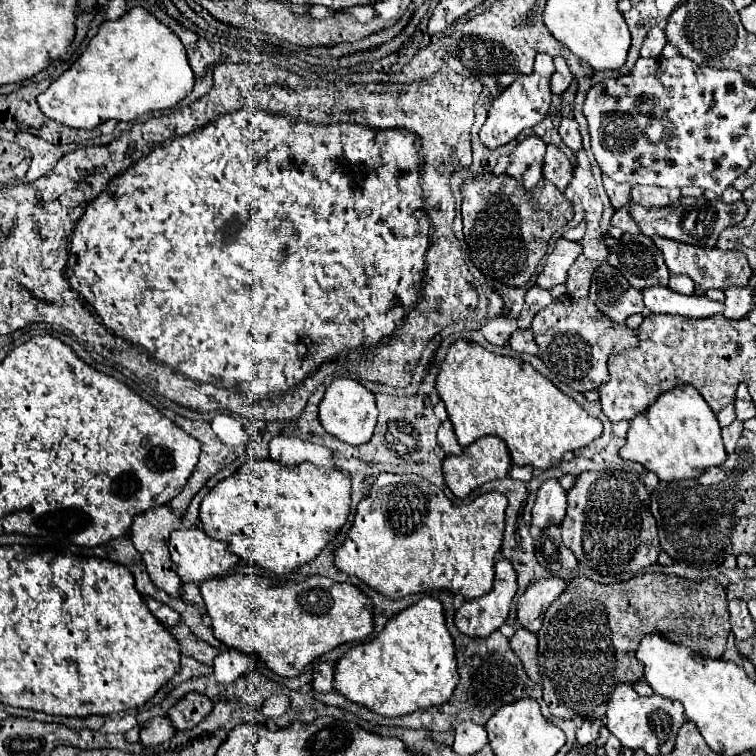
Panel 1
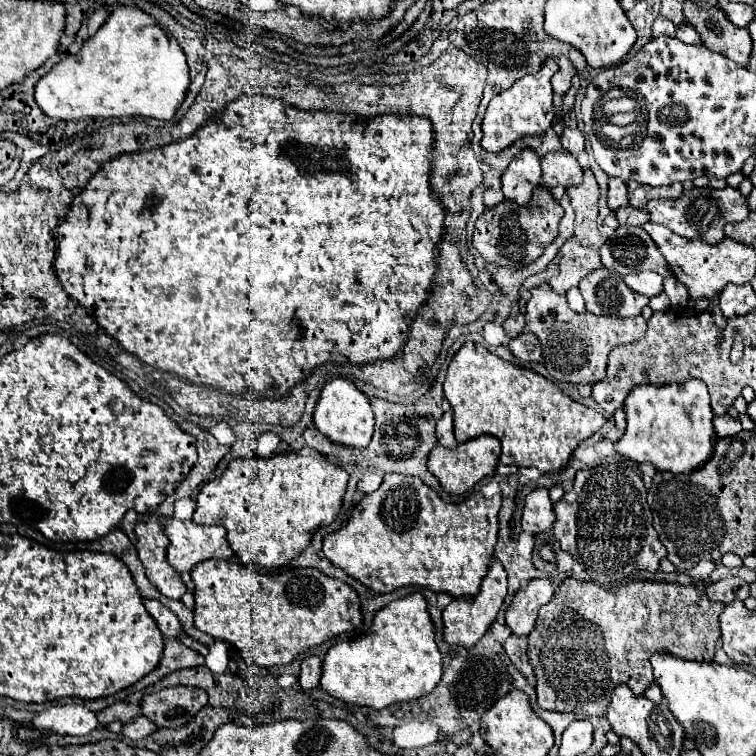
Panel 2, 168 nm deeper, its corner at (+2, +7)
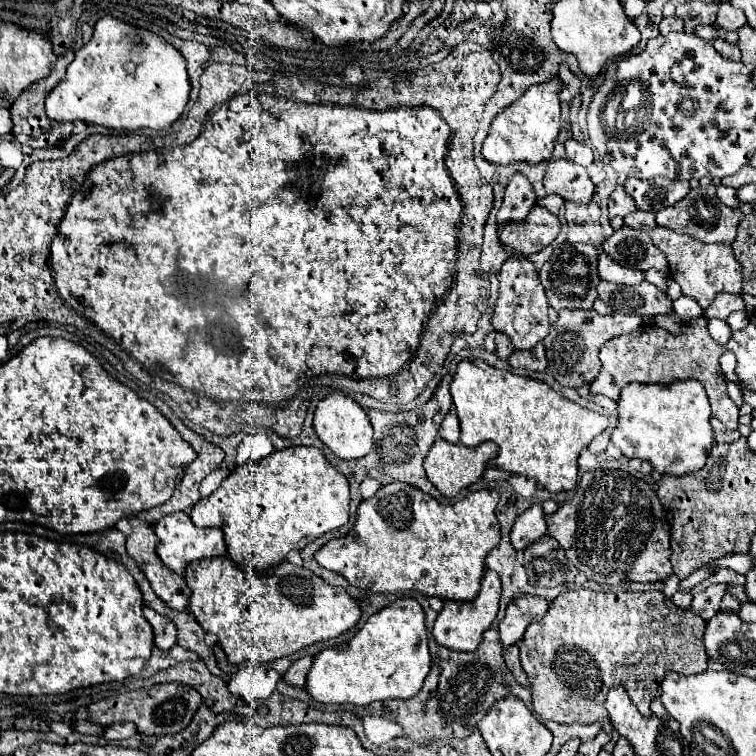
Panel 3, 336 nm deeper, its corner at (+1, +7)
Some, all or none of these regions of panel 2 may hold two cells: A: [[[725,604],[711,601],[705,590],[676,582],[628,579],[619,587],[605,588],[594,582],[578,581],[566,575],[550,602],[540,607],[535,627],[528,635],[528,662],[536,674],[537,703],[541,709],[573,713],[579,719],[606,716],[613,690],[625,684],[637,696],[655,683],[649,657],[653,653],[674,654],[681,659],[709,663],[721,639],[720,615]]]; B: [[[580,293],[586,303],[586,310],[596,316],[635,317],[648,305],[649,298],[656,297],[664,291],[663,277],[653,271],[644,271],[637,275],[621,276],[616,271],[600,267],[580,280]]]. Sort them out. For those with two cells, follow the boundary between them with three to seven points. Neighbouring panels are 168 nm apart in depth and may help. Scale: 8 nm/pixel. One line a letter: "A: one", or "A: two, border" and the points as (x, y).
A: one
B: two, border (623, 276), (623, 282), (629, 288), (648, 298)

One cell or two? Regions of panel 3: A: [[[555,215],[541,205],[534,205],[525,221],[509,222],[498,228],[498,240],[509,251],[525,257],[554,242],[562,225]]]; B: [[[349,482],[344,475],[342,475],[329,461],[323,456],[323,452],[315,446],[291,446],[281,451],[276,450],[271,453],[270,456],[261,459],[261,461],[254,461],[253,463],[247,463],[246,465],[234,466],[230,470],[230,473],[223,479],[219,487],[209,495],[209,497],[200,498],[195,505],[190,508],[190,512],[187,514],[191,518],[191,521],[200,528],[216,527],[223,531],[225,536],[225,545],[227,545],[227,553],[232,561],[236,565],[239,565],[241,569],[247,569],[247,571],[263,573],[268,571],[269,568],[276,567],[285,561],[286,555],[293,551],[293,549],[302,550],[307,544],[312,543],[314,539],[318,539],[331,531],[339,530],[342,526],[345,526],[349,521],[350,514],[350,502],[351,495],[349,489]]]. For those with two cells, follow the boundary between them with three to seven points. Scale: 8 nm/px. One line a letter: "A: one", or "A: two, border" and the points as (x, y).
A: one
B: one

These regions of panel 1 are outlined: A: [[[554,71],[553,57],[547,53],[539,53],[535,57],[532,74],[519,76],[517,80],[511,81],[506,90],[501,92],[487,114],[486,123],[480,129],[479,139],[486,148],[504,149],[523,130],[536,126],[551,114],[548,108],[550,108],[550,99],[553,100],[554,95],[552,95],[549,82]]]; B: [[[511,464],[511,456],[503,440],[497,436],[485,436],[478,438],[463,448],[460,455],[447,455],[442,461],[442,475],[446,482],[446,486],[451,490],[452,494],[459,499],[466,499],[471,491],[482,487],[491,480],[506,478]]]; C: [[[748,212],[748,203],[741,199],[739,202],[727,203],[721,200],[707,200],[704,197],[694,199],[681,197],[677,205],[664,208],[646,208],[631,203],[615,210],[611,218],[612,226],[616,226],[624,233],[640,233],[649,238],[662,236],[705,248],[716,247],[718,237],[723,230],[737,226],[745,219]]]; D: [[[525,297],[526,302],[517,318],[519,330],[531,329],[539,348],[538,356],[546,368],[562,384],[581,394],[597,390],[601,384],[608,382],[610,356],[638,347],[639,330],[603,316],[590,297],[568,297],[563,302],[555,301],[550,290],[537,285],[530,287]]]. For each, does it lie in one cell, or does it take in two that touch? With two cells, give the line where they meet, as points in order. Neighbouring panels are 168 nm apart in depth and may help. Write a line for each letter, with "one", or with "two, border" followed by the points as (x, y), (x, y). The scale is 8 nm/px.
A: one
B: one
C: two, border (628, 206), (629, 214), (640, 231)
D: two, border (555, 301), (549, 303), (531, 320), (531, 328)

